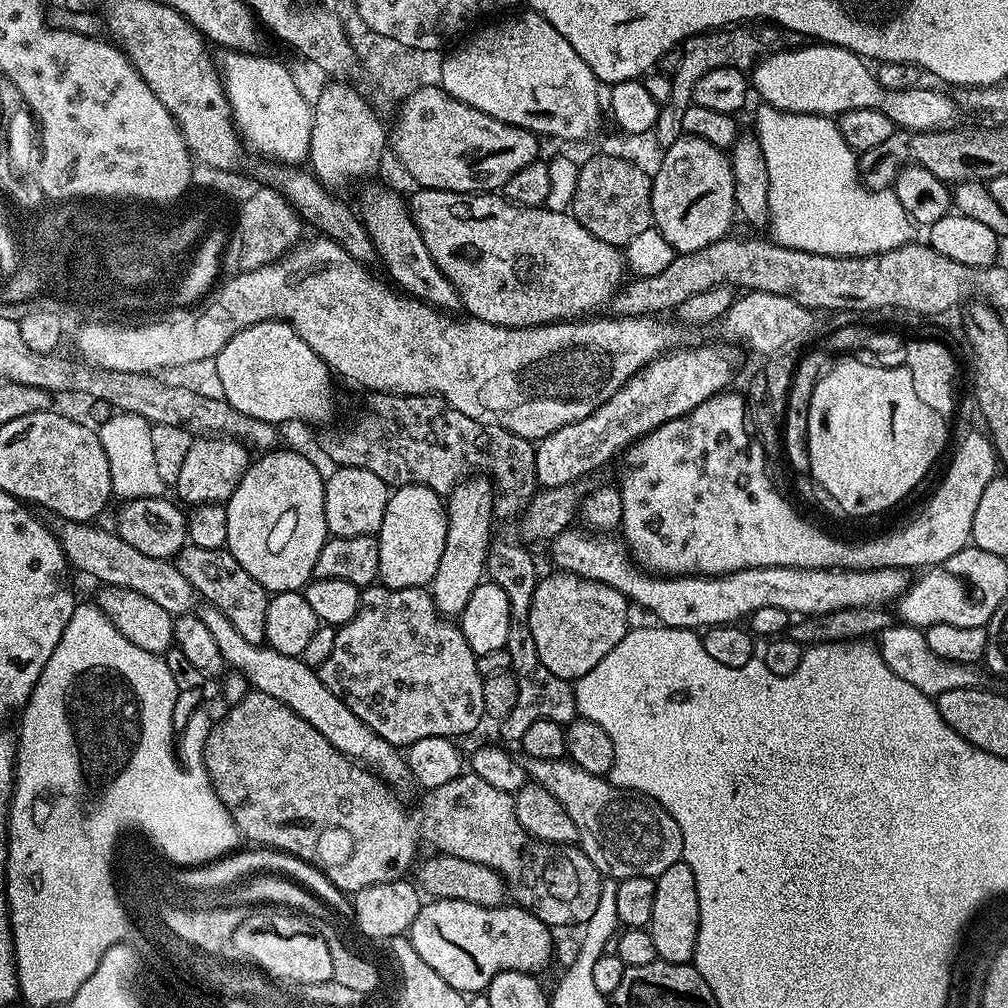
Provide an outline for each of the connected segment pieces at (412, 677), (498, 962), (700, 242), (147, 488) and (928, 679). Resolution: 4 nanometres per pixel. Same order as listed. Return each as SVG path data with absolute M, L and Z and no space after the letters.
M368 586L360 593L360 605L354 614L354 618L350 618L350 622L341 624L336 628L334 650L330 650L330 658L326 658L326 662L320 664L318 671L320 681L324 683L326 690L330 690L330 694L342 698L342 702L346 702L346 706L350 706L350 710L354 710L354 714L358 718L362 718L362 722L366 722L366 726L370 726L370 730L374 730L374 734L386 738L386 742L391 744L407 746L418 742L418 738L430 738L431 736L461 738L460 736L468 736L479 726L480 720L485 719L484 703L482 702L484 677L478 674L476 657L470 650L460 627L451 619L441 616L439 610L434 606L431 591L424 588Z
M433 899L425 903L414 918L410 929L412 949L454 990L465 994L480 994L488 987L499 972L531 972L539 973L539 968L548 964L552 956L553 929L539 920L527 908L519 906L501 906L499 908L483 908L461 900Z
M682 135L669 148L665 148L664 157L662 158L662 166L659 167L656 176L652 179L652 223L657 232L662 234L662 238L666 238L666 242L670 242L673 253L679 254L682 252L693 252L694 250L702 250L702 246L710 246L714 242L725 239L729 235L728 232L732 228L732 219L737 219L738 211L735 202L735 186L734 174L731 170L731 162L729 153L718 146L710 146L710 142L702 142L702 138L694 138L693 136Z
M117 411L104 425L99 425L98 435L102 450L106 450L106 462L110 462L110 482L113 493L127 502L138 498L164 496L166 485L158 474L158 464L154 458L151 441L153 425L146 417L136 413Z
M903 622L893 623L891 628L879 633L879 640L878 651L886 662L886 666L890 666L890 670L894 670L894 674L898 674L898 678L910 682L910 686L914 686L922 694L935 698L946 694L946 690L985 687L985 673L983 671L980 673L979 667L938 658L938 654L934 654L934 650L930 650L924 632L913 625Z

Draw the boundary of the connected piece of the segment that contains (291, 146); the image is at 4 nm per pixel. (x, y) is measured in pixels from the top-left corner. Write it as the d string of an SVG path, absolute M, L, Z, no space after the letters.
M225 51L224 64L222 60L222 79L224 92L228 95L228 105L232 108L232 118L236 122L236 130L245 145L248 144L264 156L265 161L275 162L281 166L296 166L309 159L311 146L312 111L309 101L304 101L300 88L294 77L288 73L288 68L280 60L263 60L260 54L245 54L243 52Z

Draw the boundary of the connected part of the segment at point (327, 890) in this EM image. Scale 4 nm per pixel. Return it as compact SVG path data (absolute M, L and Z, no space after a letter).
M248 846L243 850L233 850L226 856L221 856L219 860L211 861L207 866L196 866L191 869L193 889L200 888L227 888L237 881L243 881L251 876L280 876L284 880L291 880L305 893L316 896L332 909L337 917L351 921L354 913L352 911L352 901L349 893L344 892L322 870L318 870L310 862L298 858L289 852L279 852L276 848L265 848L263 846Z

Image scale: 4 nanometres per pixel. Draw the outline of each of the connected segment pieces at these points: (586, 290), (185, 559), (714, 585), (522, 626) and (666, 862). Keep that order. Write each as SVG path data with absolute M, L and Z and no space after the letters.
M420 188L413 196L410 196L410 211L412 221L418 226L422 234L422 242L426 242L426 250L430 250L430 258L438 262L442 274L456 287L456 293L460 295L460 302L469 317L484 320L488 324L497 324L507 328L532 328L535 324L555 324L557 322L572 322L577 318L596 314L600 307L611 305L613 296L620 291L625 283L626 256L619 247L600 241L586 228L576 221L575 217L564 210L545 206L542 208L521 208L518 204L504 199L503 195L491 192L447 192L437 188Z
M191 542L184 545L183 550L174 558L176 569L190 582L201 597L204 596L211 607L222 610L230 622L234 622L234 630L246 638L246 642L263 645L266 634L266 610L270 594L232 557L227 547L206 550L206 546L194 546Z
M573 526L550 541L552 560L561 572L587 580L597 580L627 596L633 605L657 616L666 628L707 630L713 624L743 621L762 606L778 606L800 618L824 616L843 608L888 606L899 601L910 587L909 573L903 568L837 570L834 568L747 568L727 576L658 576L637 566L623 539L596 530L579 532Z
M493 539L488 550L486 569L487 579L493 584L502 586L502 590L506 590L512 615L507 649L512 655L512 666L518 682L518 702L512 713L499 725L501 736L499 739L512 740L512 742L521 740L529 726L539 720L549 720L567 726L578 716L575 687L569 681L550 674L550 670L542 666L536 653L534 634L530 634L528 625L528 607L536 589L538 571L536 572L536 564L532 561L531 554L523 548L525 545L519 539L516 540Z
M528 758L523 761L523 766L535 783L550 790L550 794L562 802L576 827L579 847L584 849L590 862L594 862L601 877L617 882L635 876L655 878L662 874L662 870L681 863L684 855L682 830L678 830L678 822L674 822L658 801L618 788L611 779L603 776L586 774L586 770L567 758Z

